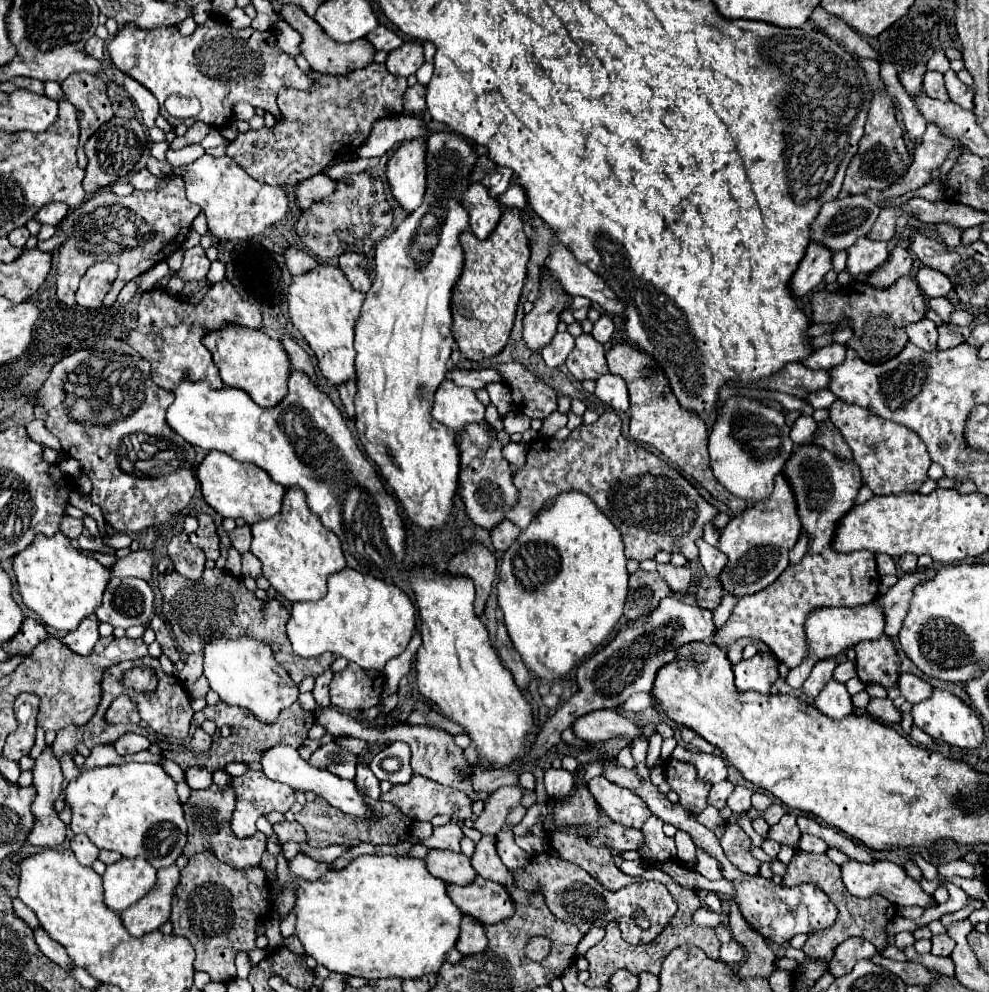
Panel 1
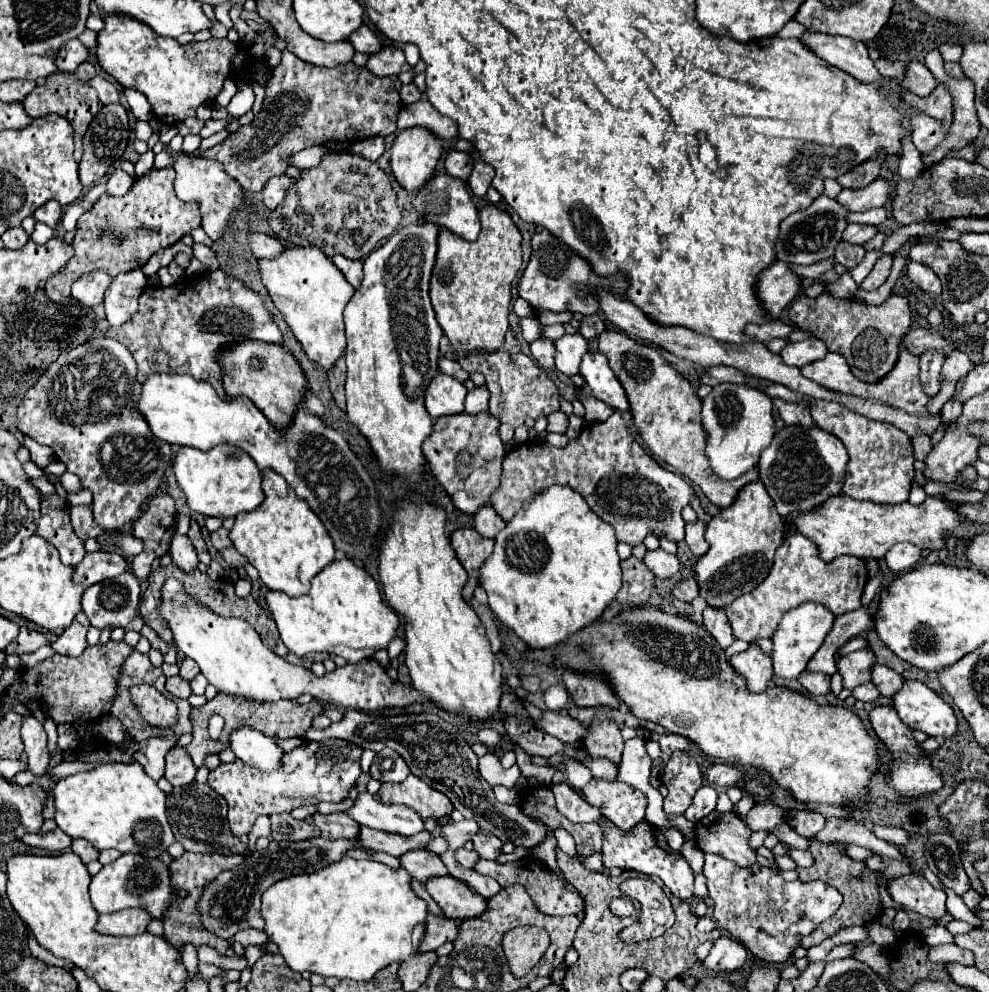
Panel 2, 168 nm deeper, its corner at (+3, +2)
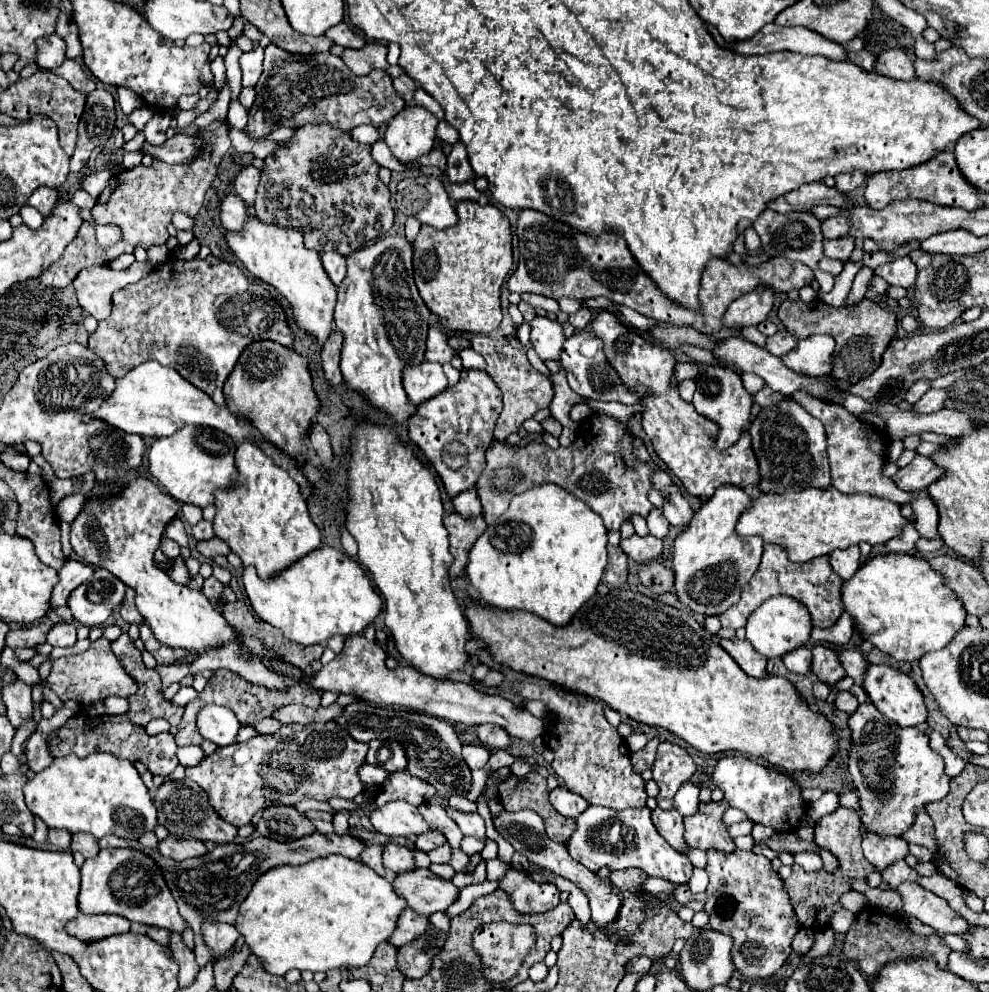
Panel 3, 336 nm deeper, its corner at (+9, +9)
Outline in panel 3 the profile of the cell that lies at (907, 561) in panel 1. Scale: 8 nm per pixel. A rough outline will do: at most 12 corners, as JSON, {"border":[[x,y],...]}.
{"border":[[910,504],[902,508],[908,518],[900,536],[886,542],[888,552],[912,552],[920,538]]}

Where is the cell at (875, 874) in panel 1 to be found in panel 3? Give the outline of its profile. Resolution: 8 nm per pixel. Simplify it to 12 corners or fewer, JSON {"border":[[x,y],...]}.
{"border":[[912,882],[896,890],[904,912],[936,932],[962,936],[970,924],[944,898]]}

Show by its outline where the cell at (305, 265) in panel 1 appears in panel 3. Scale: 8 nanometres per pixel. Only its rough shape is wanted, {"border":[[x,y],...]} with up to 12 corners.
{"border":[[236,194],[220,204],[220,222],[226,230],[240,230],[246,208]]}

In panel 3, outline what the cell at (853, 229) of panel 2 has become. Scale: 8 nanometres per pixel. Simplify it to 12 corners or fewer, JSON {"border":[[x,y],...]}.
{"border":[[848,216],[822,220],[824,238],[848,236]]}

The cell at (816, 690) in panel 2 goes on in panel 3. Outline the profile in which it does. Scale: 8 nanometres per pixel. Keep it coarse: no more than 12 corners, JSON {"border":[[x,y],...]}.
{"border":[[800,646],[782,656],[794,674],[810,674],[812,652]]}

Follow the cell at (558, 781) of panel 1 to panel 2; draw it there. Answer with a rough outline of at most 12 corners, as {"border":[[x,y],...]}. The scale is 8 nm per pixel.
{"border":[[550,783],[558,811],[572,823],[598,823],[602,813],[568,783]]}

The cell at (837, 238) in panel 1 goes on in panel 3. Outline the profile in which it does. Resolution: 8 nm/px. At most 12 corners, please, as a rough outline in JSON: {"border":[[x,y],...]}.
{"border":[[764,210],[752,222],[764,252],[816,268],[820,220]]}

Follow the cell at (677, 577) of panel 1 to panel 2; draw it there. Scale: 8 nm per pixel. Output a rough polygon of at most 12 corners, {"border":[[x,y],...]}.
{"border":[[662,549],[648,551],[646,567],[658,579],[670,579],[678,573],[676,555]]}

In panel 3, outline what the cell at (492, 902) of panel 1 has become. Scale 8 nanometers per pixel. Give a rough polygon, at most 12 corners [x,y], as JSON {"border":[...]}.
{"border":[[430,870],[402,872],[394,892],[422,916],[446,910],[460,892]]}

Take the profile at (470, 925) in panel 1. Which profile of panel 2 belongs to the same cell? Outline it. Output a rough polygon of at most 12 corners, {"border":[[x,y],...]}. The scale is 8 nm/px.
{"border":[[430,915],[422,951],[458,937],[456,919]]}

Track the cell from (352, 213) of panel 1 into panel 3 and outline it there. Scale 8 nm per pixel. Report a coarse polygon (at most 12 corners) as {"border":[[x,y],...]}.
{"border":[[332,124],[280,142],[256,218],[348,256],[392,228],[368,144]]}

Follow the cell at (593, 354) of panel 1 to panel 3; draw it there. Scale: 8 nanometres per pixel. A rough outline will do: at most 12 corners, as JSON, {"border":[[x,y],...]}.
{"border":[[536,316],[530,342],[540,360],[558,360],[566,336],[556,320]]}

